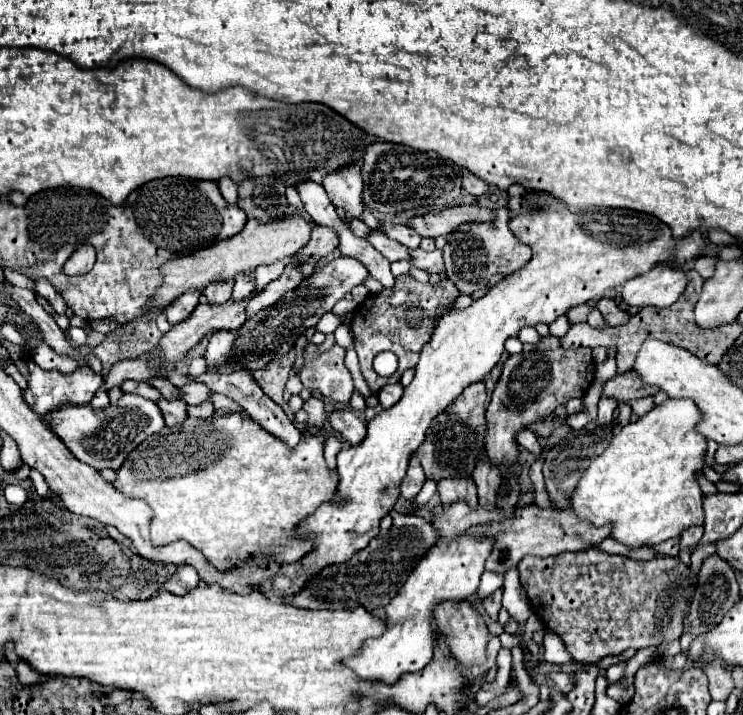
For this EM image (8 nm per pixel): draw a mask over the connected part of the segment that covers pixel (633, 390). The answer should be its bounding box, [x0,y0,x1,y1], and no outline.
[603,371,659,403]

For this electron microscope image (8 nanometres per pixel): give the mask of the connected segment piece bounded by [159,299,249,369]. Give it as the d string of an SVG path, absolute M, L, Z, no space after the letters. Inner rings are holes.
M229 299L229 301L223 303L223 305L199 305L199 307L189 315L189 319L173 325L173 329L163 335L163 339L161 339L161 343L159 343L159 353L161 353L161 359L159 359L159 361L163 363L163 367L173 369L173 363L175 363L175 361L181 361L181 359L185 357L185 353L191 351L191 349L201 341L201 337L203 337L205 333L209 333L209 331L229 329L229 331L235 331L235 333L237 333L237 329L239 329L239 327L245 323L245 319L247 319L247 317L245 317L247 303L249 303L249 299L243 299L243 301Z

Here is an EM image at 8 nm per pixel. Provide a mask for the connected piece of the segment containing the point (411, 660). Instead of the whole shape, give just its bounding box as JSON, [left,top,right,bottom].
[345,469,519,683]

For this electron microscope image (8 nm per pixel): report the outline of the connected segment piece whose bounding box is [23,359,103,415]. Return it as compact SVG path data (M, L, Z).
M25 359L25 363L29 369L29 379L27 379L27 391L23 391L23 399L37 415L45 415L63 403L79 403L79 405L89 403L97 387L103 383L103 377L95 373L89 365L83 365L69 375L61 375L57 371L43 371L41 367L37 367L37 363L33 363L33 359Z

